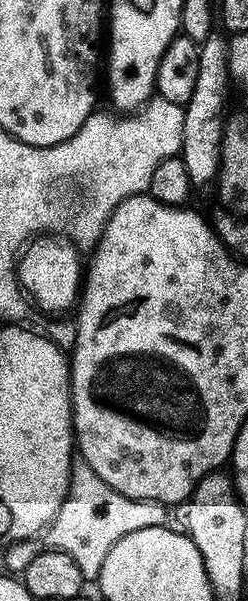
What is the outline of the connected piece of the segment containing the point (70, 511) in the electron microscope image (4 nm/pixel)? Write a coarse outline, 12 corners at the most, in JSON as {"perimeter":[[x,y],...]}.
{"perimeter":[[77,461],[44,546],[93,581],[107,553],[166,522],[160,503],[111,489]]}

